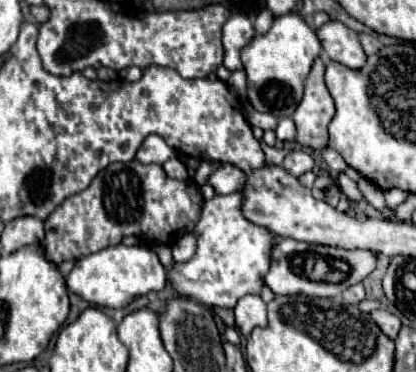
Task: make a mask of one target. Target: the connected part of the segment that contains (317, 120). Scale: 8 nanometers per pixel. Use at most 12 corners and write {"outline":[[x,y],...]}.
{"outline":[[316,57],[304,97],[292,115],[296,141],[328,131],[334,101]]}

